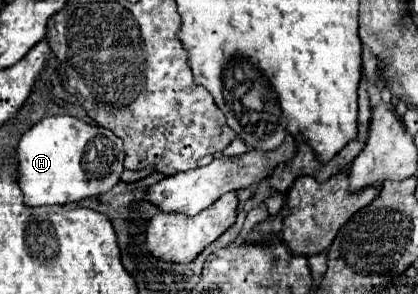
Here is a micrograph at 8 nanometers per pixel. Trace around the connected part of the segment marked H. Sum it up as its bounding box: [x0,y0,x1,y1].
[17,115,123,207]

